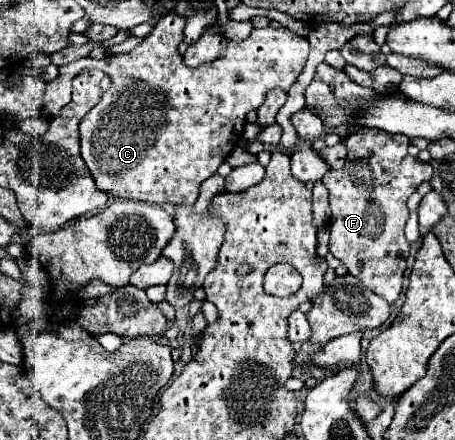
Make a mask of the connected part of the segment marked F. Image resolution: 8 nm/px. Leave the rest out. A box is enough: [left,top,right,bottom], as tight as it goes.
[322,128,432,304]

